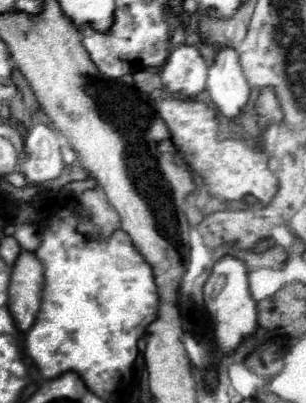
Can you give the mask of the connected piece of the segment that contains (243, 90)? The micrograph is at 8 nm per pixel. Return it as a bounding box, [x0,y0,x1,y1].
[207,49,249,119]

